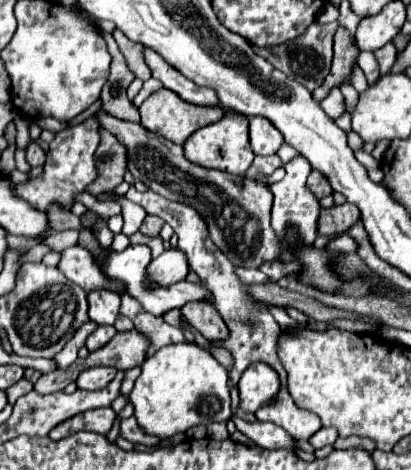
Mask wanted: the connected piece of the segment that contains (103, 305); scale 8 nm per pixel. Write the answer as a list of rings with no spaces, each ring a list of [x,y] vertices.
[[[93,290],[87,294],[89,302],[89,318],[97,324],[113,324],[119,316],[121,308],[121,294],[113,290]]]

